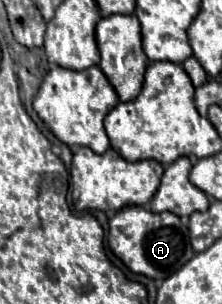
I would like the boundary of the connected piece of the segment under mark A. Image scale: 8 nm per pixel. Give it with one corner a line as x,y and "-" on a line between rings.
128,206
114,214
110,220
108,246
126,264
126,268
152,280
172,276
178,268
182,268
182,264
186,264
186,260
194,256
188,240
188,228
182,224
182,220
172,212
154,214
144,206

